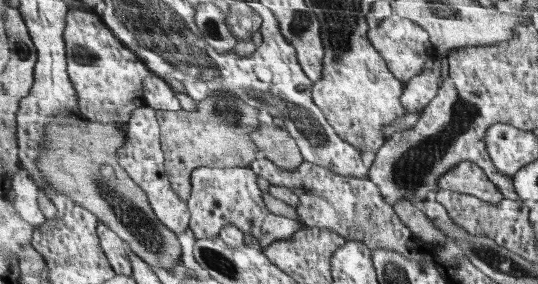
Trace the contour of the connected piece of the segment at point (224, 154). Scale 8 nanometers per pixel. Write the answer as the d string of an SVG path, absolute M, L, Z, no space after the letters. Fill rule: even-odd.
M232 93L212 95L209 99L198 101L197 111L158 111L160 121L161 143L165 153L165 167L171 179L172 187L180 199L188 200L192 195L192 171L199 167L234 168L248 167L256 161L262 153L254 141L252 133L258 130L261 122L258 119L260 109L247 105L242 97Z

